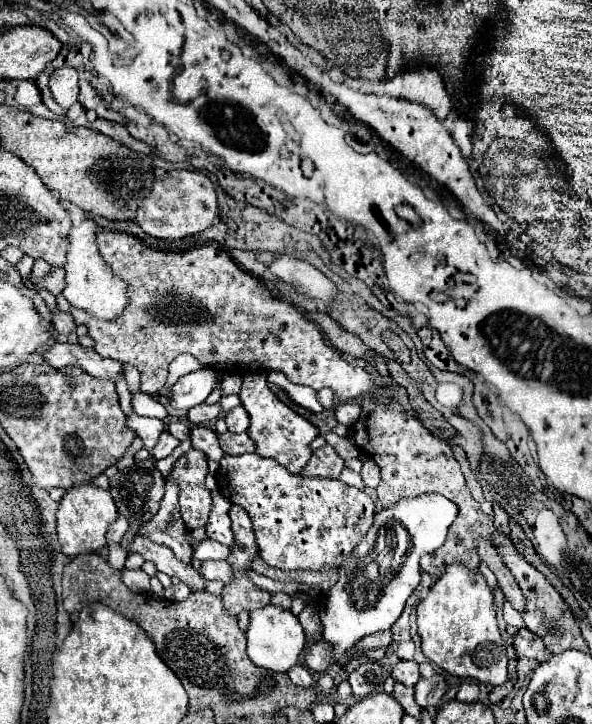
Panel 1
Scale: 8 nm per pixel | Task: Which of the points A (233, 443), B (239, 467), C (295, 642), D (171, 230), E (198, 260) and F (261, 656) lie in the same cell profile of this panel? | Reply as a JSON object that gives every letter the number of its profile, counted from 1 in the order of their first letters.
{"A":1,"B":2,"C":3,"D":4,"E":5,"F":3}

